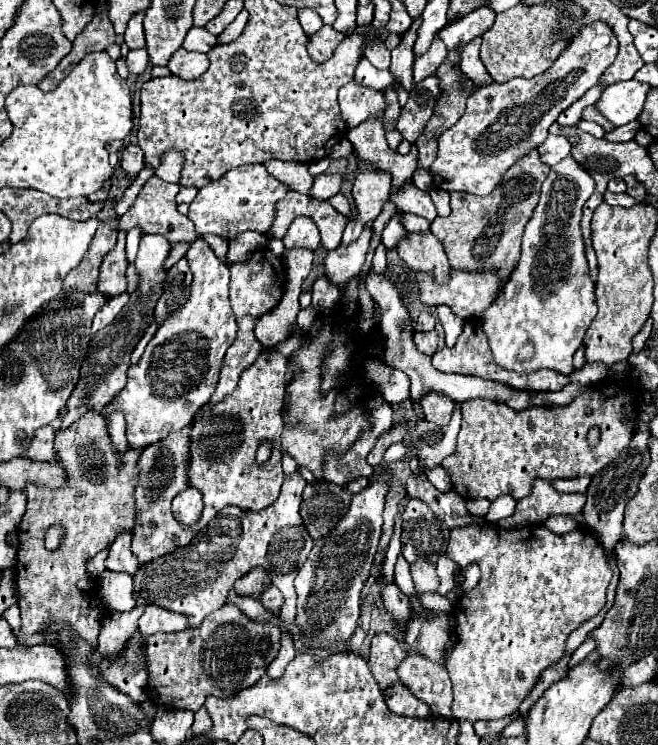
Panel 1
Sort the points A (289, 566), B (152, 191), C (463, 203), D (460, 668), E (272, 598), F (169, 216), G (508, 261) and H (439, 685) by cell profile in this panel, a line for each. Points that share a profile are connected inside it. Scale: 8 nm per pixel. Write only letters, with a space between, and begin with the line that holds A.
A
B F
C G
D
E
H

